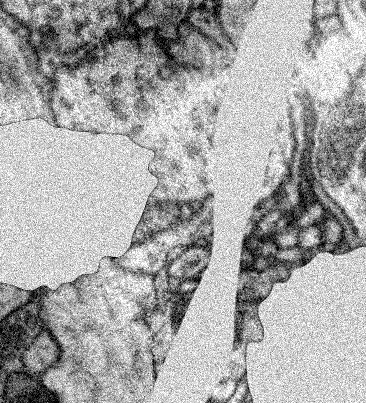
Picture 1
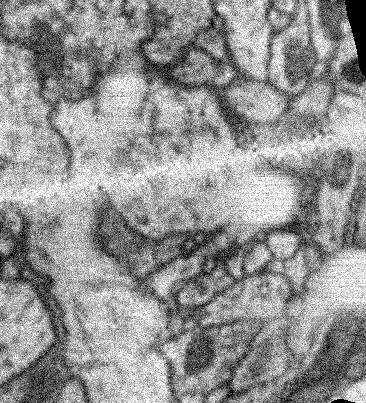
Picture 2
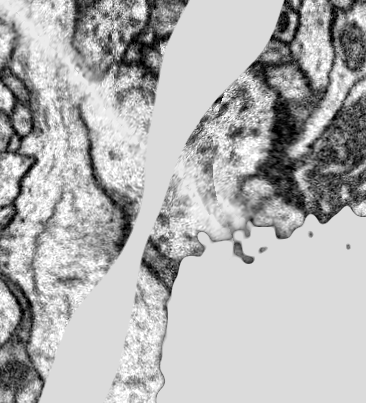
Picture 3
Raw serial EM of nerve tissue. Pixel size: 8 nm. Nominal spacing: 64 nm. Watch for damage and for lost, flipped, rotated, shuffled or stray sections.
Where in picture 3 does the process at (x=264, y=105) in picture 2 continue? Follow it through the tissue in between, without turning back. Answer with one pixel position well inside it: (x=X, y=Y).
(x=286, y=78)

